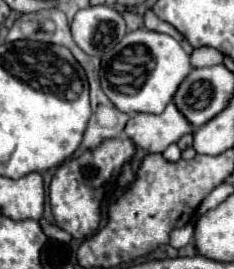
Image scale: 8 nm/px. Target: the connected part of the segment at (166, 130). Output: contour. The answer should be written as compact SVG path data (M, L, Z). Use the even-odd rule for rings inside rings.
M168 103L160 115L134 115L128 121L124 133L134 139L140 149L148 153L162 153L168 145L178 143L180 137L192 133L192 125L186 121L186 117L182 117L182 113L178 113L174 103Z

